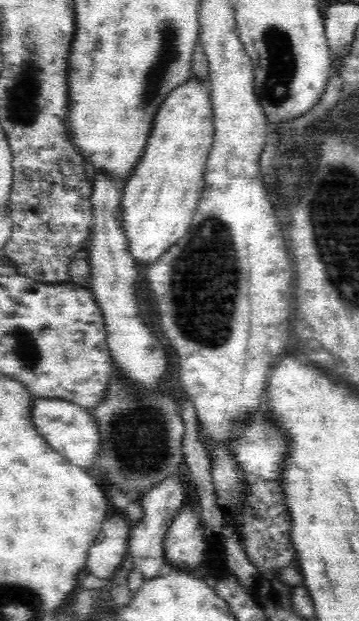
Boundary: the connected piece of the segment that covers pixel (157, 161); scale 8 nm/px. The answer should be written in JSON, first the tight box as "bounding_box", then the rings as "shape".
{"bounding_box":[123,77,214,264],"shape":[[[190,77],[159,105],[147,144],[123,184],[125,242],[133,264],[156,264],[190,228],[205,186],[204,172],[214,143],[209,85]]]}

